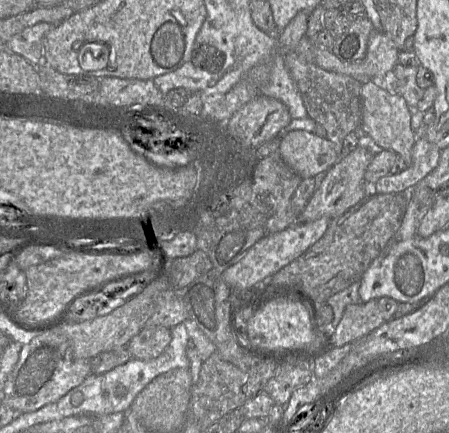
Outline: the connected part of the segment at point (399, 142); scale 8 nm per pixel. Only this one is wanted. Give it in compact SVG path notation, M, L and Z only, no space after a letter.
M383 79L362 82L359 129L368 135L377 147L389 149L402 156L407 166L412 163L412 150L416 141L416 133L411 127L411 117L411 108L406 100L397 92L387 89Z

